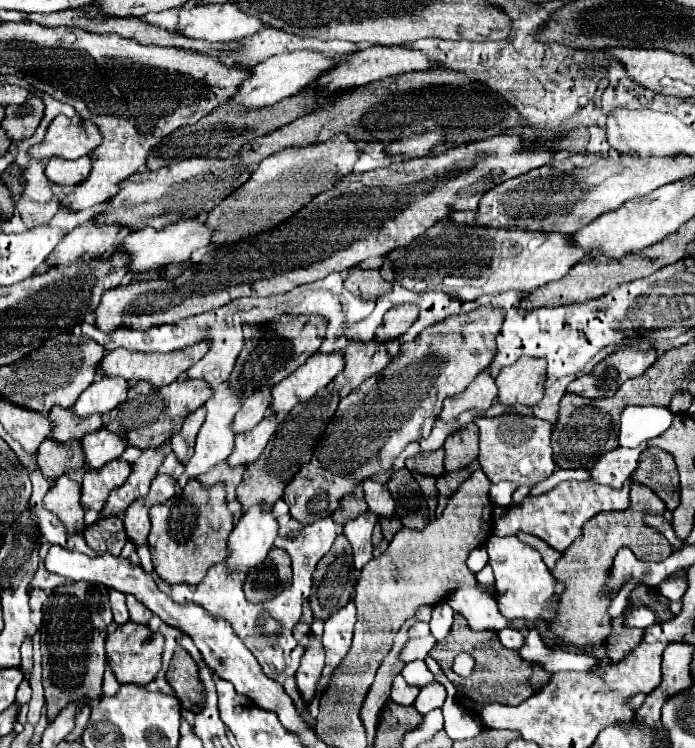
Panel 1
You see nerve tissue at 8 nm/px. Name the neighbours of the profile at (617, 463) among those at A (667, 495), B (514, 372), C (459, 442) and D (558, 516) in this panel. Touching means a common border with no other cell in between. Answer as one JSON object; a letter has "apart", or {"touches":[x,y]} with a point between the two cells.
{"A":{"touches":[637,464]},"B":"apart","C":"apart","D":{"touches":[608,484]}}

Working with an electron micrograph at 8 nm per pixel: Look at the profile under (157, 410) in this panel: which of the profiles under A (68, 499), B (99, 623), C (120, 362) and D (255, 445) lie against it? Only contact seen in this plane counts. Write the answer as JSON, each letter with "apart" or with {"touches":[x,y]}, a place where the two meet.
{"A":"apart","B":"apart","C":{"touches":[154,384]},"D":"apart"}

